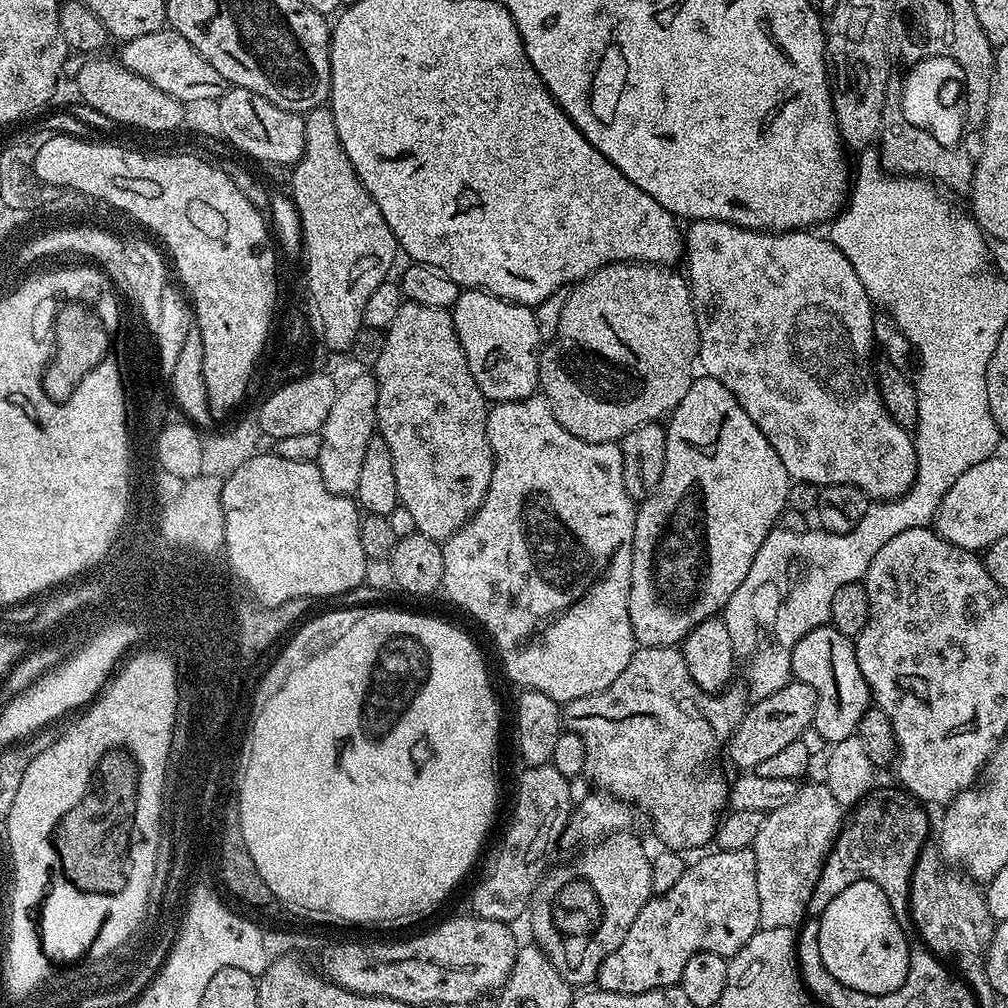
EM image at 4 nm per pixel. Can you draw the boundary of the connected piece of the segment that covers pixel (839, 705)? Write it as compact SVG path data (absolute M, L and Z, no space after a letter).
M831 626L810 630L796 643L792 651L792 675L799 683L810 686L814 690L816 695L814 732L817 732L822 739L828 740L827 743L833 745L842 742L857 731L862 714L865 708L869 707L870 693L866 678L858 666L853 637L842 634L837 628Z

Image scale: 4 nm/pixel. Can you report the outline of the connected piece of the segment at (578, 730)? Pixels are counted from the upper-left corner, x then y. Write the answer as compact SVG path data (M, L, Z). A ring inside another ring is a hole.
M637 647L636 653L630 658L630 662L626 666L626 670L622 670L622 674L618 674L618 678L614 678L614 682L610 682L610 686L606 686L606 690L595 692L589 696L583 696L577 700L571 700L562 708L562 724L567 731L578 734L578 738L582 738L582 742L586 746L586 766L583 775L588 776L588 780L593 784L593 789L599 790L601 793L614 796L621 802L633 802L636 800L635 807L642 811L648 812L648 816L652 819L652 824L656 827L656 832L660 835L660 840L665 849L668 850L685 850L684 848L700 848L703 844L711 845L716 835L718 821L721 819L722 812L720 807L725 807L728 794L730 791L729 781L723 780L716 772L707 772L706 769L700 768L707 760L712 760L716 755L721 755L722 749L732 738L732 733L740 724L740 719L744 717L746 711L746 692L743 687L729 687L727 690L713 694L711 692L701 692L700 688L694 682L694 678L690 678L690 670L686 666L683 655L675 647L670 648L646 648Z

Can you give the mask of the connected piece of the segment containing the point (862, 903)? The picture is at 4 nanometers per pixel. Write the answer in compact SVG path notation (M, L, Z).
M869 880L847 884L818 919L818 950L822 954L826 970L830 970L830 974L834 974L838 982L842 982L846 988L862 990L871 996L881 996L902 986L907 974L910 940L909 937L904 937L904 928L896 921L897 913L893 912L886 894L877 884Z

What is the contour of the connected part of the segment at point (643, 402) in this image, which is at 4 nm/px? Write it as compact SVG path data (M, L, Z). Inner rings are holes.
M621 262L618 264L608 264L596 272L591 272L585 280L571 285L568 297L566 298L566 306L562 306L562 322L558 322L558 334L554 334L554 338L543 345L540 353L540 383L538 385L539 391L542 393L544 399L548 401L554 418L558 418L560 425L566 430L570 430L570 434L574 434L586 442L594 442L595 444L619 442L623 436L630 434L630 430L638 430L638 426L663 421L665 417L676 409L678 402L682 402L682 398L686 398L686 390L690 390L694 379L692 367L694 369L697 367L698 357L700 355L700 331L698 330L698 322L696 321L696 308L692 305L692 289L689 288L687 279L681 273L679 276L678 273L672 271L676 270L659 264ZM566 338L572 344L586 346L588 350L602 352L608 358L620 362L620 366L626 366L632 372L632 378L630 380L598 380L598 378L596 380L588 380L588 378L578 380L576 372L568 372L566 368L560 366L560 360L566 360Z

